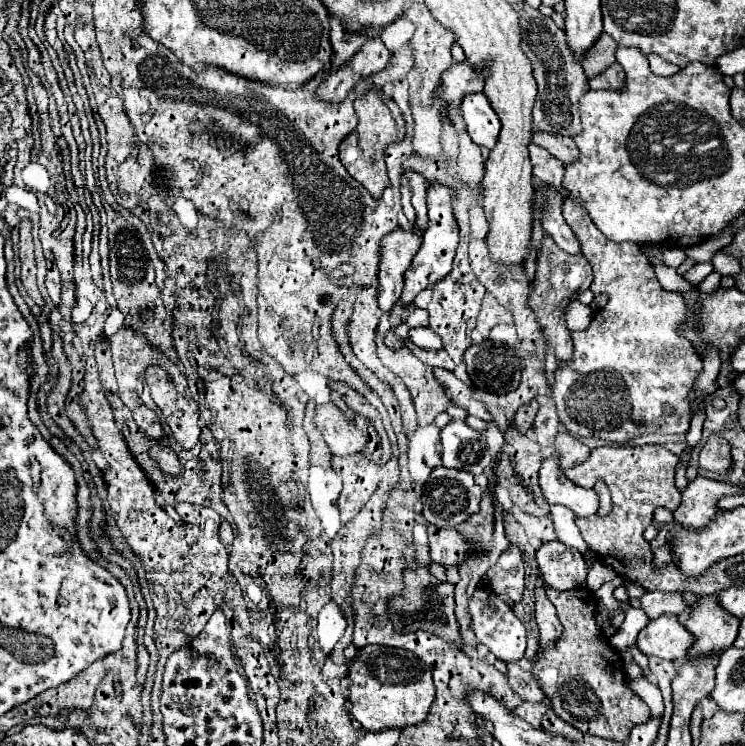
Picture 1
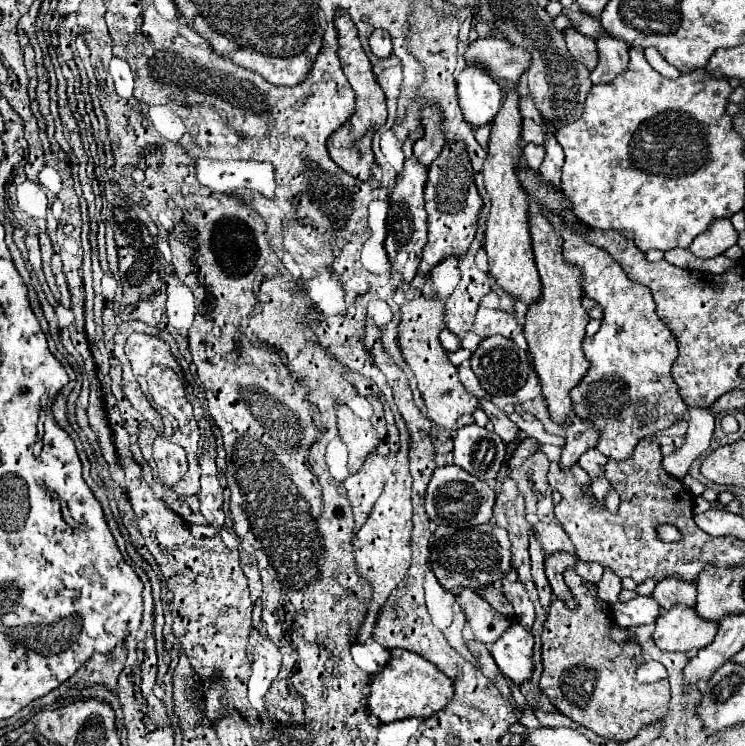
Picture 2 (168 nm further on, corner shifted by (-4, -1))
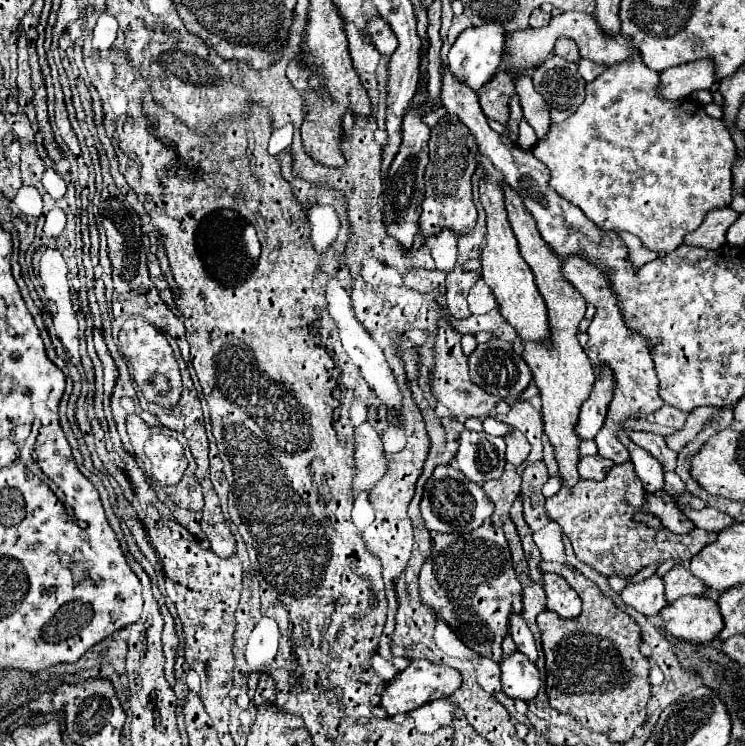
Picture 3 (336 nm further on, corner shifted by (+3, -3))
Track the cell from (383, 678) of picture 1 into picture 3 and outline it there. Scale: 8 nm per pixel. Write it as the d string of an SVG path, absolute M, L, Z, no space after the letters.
M413 658L413 660L409 660L409 666L403 672L399 672L393 680L387 682L385 690L381 692L379 706L387 712L387 716L405 714L405 712L411 712L411 710L427 704L427 702L451 696L459 686L461 686L461 674L457 670L453 670L449 666L431 664L421 658Z

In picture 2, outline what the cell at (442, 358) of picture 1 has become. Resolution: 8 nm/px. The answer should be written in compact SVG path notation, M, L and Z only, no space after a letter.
M460 366L460 368L458 368L458 374L460 374L460 380L462 380L462 384L466 386L466 390L468 390L468 392L476 394L477 398L484 398L486 400L492 399L484 388L480 388L478 378L474 376L474 372L472 372L468 366Z

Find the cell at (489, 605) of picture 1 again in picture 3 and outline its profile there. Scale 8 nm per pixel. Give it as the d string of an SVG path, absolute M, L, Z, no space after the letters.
M517 650L501 658L499 668L501 668L501 686L509 698L521 698L527 702L537 696L537 690L541 686L539 670L525 654Z

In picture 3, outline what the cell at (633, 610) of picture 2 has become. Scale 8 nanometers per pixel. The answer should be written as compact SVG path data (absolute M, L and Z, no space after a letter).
M651 576L639 584L625 586L625 590L621 592L621 600L649 618L657 616L659 610L667 604L663 594L663 582L659 576Z

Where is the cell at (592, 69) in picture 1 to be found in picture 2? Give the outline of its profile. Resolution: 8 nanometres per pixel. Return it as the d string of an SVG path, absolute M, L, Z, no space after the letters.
M568 30L564 36L566 36L568 52L570 52L578 62L582 62L588 70L594 70L594 66L596 66L596 62L598 62L596 40L590 38L590 36L584 36L584 34L580 34L580 32L574 32L574 30Z

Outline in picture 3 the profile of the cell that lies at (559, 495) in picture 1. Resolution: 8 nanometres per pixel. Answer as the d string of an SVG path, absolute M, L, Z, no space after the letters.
M605 368L597 374L593 390L581 406L581 414L575 426L575 434L579 436L579 440L593 440L601 430L607 414L607 404L611 402L611 388L613 388L613 378L609 368Z

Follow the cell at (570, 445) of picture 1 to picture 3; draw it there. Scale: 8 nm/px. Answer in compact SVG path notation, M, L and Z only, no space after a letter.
M583 456L579 458L579 476L585 480L603 480L613 462L607 462L599 456Z

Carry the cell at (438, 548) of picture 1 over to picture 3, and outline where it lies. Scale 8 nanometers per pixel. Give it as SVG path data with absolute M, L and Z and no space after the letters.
M485 522L469 534L437 534L419 572L419 592L423 602L455 630L465 646L483 658L499 662L511 602L515 594L521 594L503 530Z

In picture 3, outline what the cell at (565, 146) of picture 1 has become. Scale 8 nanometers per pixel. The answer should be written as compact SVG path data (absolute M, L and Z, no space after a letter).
M499 70L499 74L495 74L495 78L485 86L485 90L479 92L479 104L483 108L483 114L507 126L509 98L513 98L515 94L515 80L505 70Z

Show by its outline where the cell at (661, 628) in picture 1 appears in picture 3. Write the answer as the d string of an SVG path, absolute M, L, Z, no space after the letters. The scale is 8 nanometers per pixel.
M679 598L667 604L661 612L661 630L681 642L711 642L723 628L717 602L709 598Z

